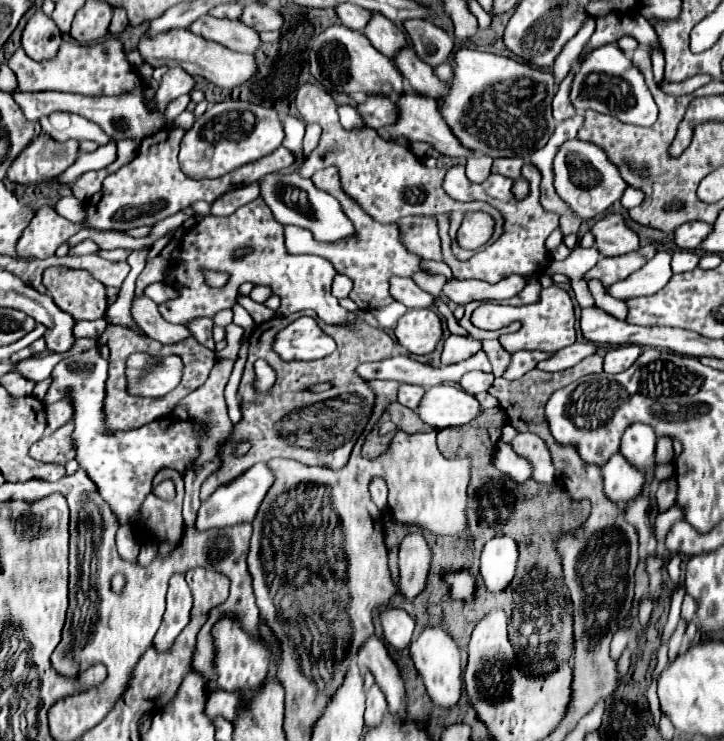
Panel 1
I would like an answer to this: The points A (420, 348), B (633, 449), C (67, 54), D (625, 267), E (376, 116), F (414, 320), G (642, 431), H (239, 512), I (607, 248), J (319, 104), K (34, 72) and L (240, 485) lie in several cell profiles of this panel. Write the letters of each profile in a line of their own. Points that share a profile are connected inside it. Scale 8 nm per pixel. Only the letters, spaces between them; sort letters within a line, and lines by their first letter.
A F
B G
C K
D
E
H L
I
J

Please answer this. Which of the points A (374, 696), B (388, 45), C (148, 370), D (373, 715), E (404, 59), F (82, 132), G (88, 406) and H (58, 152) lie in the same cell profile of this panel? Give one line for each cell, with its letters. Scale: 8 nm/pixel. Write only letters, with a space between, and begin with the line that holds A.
A D
B
C
E
F
G
H

